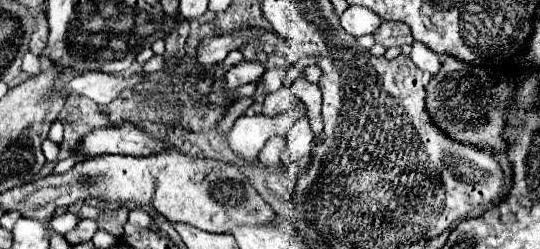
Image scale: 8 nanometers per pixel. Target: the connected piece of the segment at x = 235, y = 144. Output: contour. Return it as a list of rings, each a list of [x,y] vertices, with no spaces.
[[[266,115],[238,117],[232,131],[228,133],[230,149],[244,159],[256,159],[264,143],[270,137],[278,135],[278,119],[280,117],[266,117]]]

